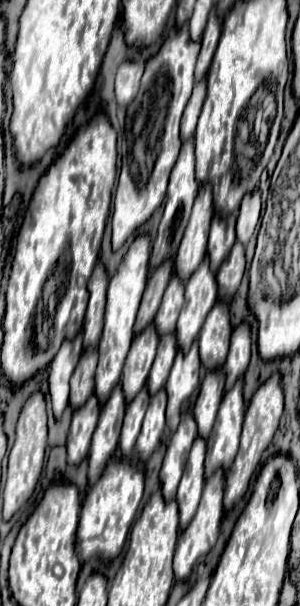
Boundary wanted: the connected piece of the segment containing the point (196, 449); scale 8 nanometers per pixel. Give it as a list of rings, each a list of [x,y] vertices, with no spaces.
[[[197,437],[183,473],[183,479],[179,483],[177,491],[177,503],[179,503],[179,531],[185,531],[187,525],[191,523],[201,491],[205,485],[205,471],[203,471],[203,459],[205,459],[205,439]]]

